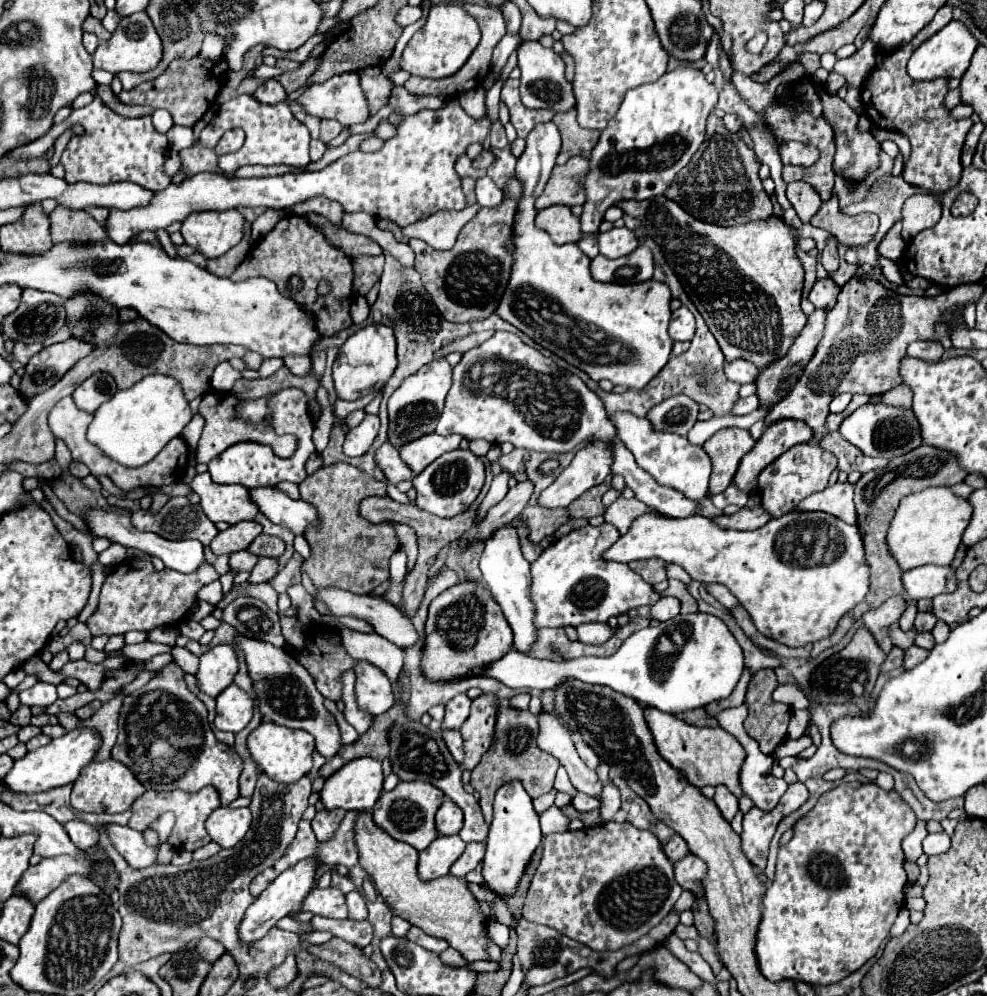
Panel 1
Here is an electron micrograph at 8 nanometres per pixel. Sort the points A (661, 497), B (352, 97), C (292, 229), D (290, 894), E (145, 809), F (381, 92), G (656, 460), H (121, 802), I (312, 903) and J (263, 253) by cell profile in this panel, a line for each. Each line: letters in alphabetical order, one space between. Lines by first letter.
A
B
C J
D
E
F
G
H
I

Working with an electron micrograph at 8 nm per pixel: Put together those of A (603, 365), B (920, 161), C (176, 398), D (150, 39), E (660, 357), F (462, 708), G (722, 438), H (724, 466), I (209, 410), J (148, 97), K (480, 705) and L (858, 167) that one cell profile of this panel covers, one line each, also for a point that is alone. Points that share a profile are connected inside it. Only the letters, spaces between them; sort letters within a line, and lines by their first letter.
A E
B
C
D
F
G H
I
J
K
L

